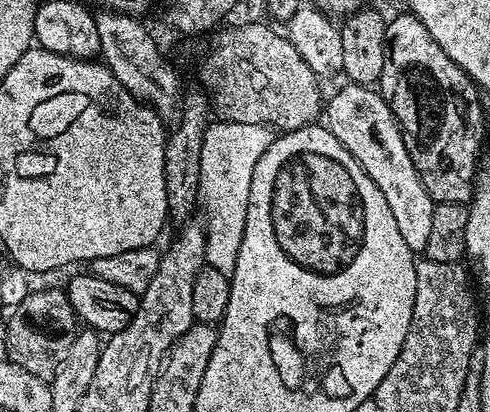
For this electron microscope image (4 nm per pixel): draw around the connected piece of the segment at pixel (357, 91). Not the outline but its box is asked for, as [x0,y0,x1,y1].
[323,83,435,255]

